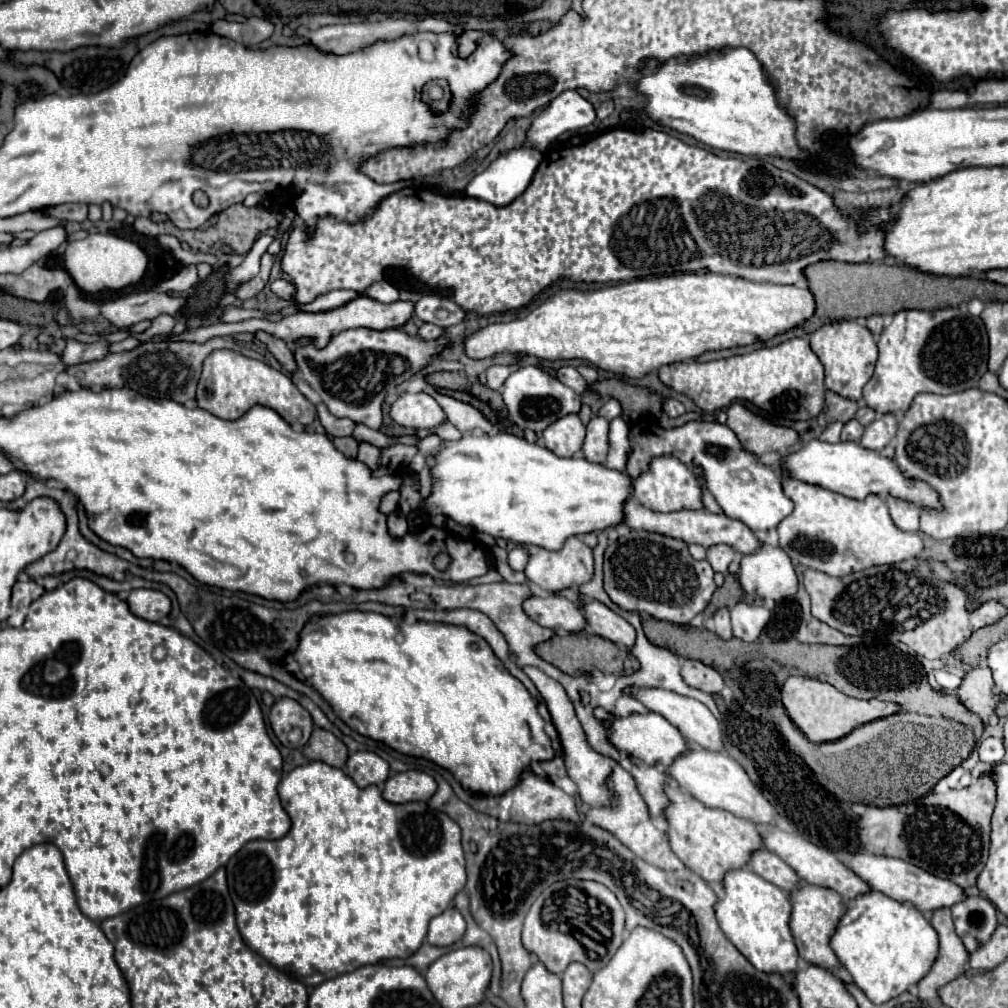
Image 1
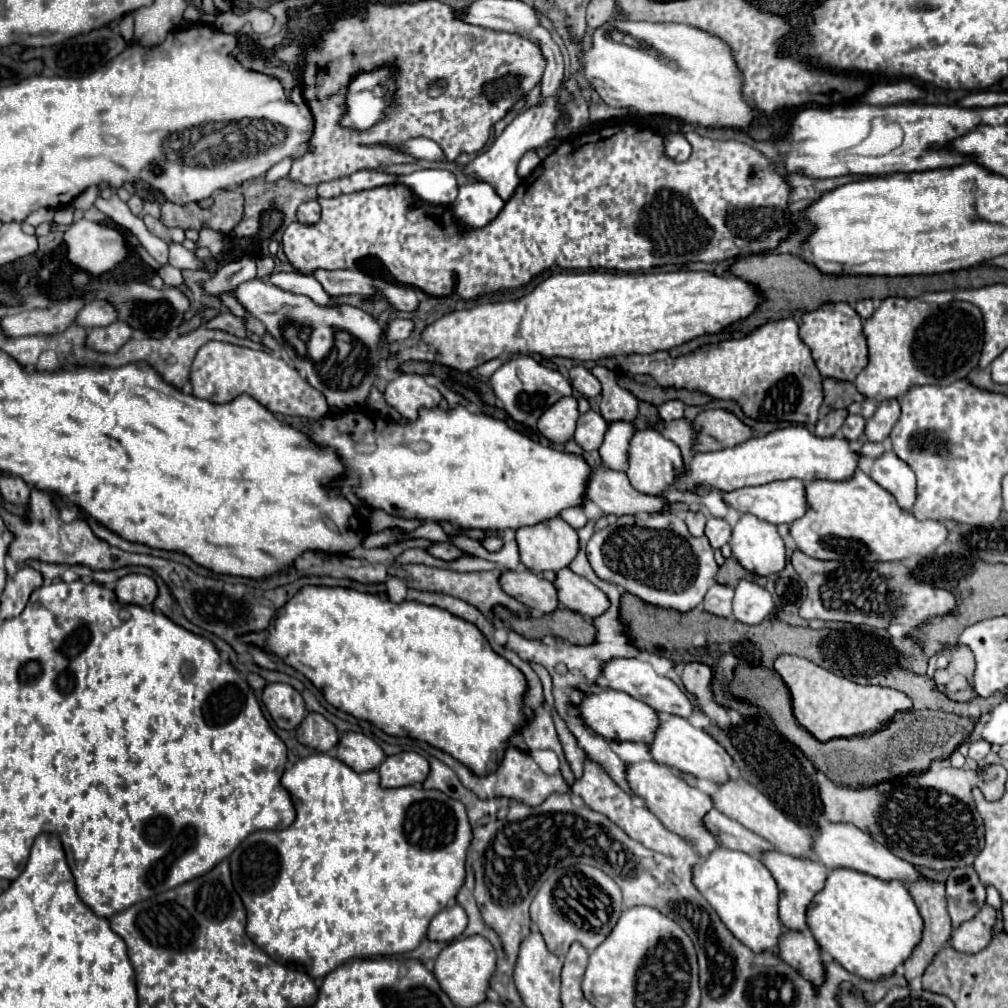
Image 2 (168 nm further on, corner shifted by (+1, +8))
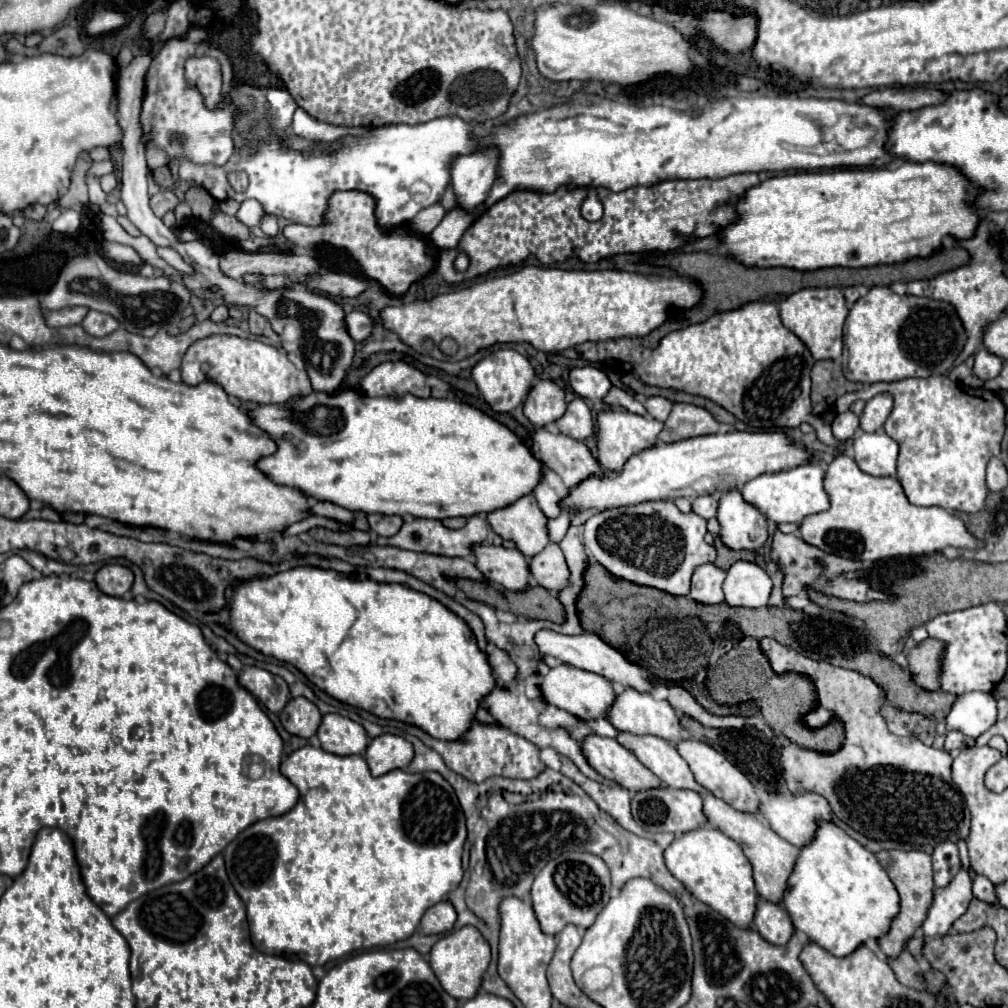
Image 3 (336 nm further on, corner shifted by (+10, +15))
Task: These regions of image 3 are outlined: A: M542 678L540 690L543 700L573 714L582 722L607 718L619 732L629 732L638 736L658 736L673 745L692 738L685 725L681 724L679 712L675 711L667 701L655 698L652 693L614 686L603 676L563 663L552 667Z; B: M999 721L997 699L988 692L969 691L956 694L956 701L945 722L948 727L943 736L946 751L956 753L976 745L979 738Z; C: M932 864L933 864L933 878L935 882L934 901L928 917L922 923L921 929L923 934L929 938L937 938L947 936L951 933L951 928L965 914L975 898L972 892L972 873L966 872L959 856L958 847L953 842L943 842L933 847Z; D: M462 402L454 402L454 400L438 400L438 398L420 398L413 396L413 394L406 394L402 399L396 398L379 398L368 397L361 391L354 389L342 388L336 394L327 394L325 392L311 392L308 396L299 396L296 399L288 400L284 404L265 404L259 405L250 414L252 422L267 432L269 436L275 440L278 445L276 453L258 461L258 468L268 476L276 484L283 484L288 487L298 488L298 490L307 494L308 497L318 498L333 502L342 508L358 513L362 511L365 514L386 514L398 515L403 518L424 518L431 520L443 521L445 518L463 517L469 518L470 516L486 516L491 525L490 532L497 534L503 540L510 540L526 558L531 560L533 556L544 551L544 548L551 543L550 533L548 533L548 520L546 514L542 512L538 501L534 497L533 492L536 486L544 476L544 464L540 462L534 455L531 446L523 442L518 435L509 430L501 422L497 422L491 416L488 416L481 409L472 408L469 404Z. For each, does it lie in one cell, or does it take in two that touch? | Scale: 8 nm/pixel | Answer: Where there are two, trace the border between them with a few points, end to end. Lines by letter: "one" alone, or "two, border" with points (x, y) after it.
A: two, border (616, 686), (615, 701), (609, 708), (607, 717)
B: two, border (948, 730), (950, 728), (957, 728), (974, 739)
C: two, border (962, 869), (945, 887), (935, 889)
D: two, border (532, 494), (523, 495), (513, 503), (497, 508), (485, 515)

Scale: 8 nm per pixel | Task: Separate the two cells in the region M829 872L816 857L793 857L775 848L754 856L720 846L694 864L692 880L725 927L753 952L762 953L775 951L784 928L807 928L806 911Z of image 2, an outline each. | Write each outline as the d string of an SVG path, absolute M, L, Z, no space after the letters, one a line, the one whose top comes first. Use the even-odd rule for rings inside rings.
M725 846L716 847L708 857L700 858L699 863L692 867L693 885L719 915L725 927L755 953L775 951L784 926L779 920L778 904L779 891L777 882L771 872L760 861L760 856L748 855L743 851L736 851Z
M778 849L764 851L760 861L771 872L777 882L779 891L778 914L781 924L786 929L801 931L807 928L806 911L814 895L821 891L830 870L825 864L818 862L816 857L800 858L782 853Z

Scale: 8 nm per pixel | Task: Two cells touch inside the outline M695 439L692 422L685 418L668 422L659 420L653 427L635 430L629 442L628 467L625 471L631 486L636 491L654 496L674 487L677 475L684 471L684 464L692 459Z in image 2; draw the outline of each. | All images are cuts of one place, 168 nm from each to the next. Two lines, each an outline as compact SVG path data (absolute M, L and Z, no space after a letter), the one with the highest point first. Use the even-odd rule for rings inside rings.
M685 418L668 422L659 420L653 428L662 433L666 439L674 441L681 451L684 462L690 462L693 454L693 443L695 443L696 439L692 422L689 422Z
M649 426L646 429L635 430L629 442L628 467L625 471L629 483L643 494L658 496L664 490L674 487L675 479L684 471L684 458L674 441L666 439L662 433Z

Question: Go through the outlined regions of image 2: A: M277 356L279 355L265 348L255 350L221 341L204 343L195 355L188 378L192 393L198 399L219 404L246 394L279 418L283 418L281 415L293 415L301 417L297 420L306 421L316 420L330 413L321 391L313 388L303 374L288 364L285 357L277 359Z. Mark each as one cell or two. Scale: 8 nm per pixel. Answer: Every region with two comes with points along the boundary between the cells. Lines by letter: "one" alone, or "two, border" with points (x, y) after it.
A: one

